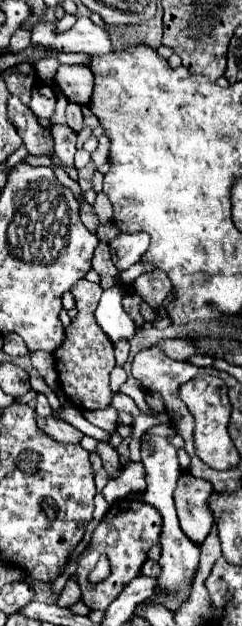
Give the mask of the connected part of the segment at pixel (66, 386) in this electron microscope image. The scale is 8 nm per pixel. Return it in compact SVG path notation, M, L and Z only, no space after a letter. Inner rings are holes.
M87 279L77 281L71 288L75 297L78 314L71 321L71 325L65 329L65 341L63 345L53 353L57 359L57 371L59 371L59 383L63 393L75 403L83 405L83 409L107 409L113 401L113 391L109 387L109 373L115 367L115 355L113 355L113 341L105 337L105 331L95 321L95 309L97 301L103 293L99 283L92 283Z

